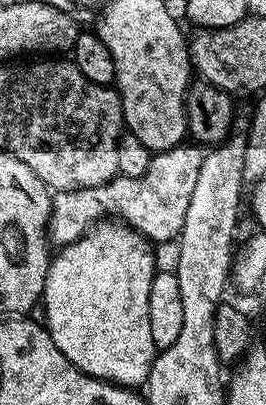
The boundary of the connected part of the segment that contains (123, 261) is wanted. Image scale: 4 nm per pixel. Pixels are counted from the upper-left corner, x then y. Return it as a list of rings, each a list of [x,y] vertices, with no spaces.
[[[103,219],[78,241],[61,246],[53,254],[40,302],[41,308],[46,308],[44,324],[52,343],[90,377],[127,387],[145,386],[156,356],[148,319],[148,291],[152,291],[155,272],[154,245],[117,219]]]

